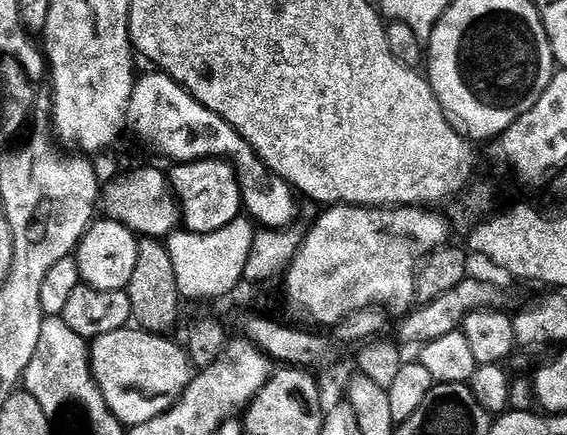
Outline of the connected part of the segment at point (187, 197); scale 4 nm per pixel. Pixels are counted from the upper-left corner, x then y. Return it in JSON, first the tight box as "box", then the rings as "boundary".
{"box":[169,158,242,234],"boundary":[[[222,158],[180,162],[169,171],[170,187],[183,213],[182,225],[188,232],[209,234],[228,226],[242,214],[239,179],[230,162]]]}

